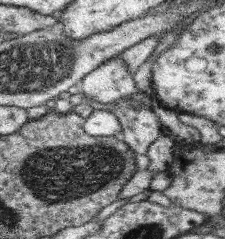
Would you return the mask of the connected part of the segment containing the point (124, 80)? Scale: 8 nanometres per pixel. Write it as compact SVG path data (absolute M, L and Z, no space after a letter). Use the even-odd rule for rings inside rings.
M119 55L107 59L80 81L78 87L83 102L84 98L91 98L101 104L111 104L118 98L136 93L132 74L129 73Z

